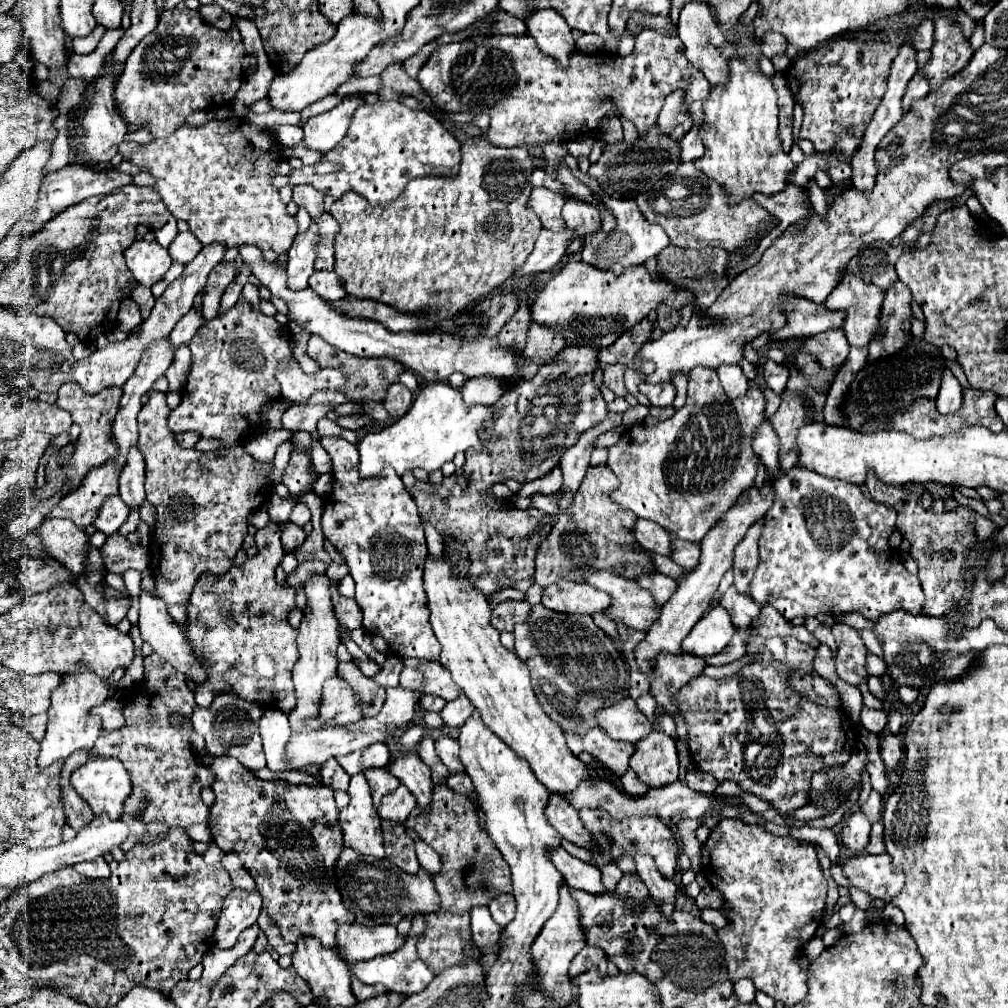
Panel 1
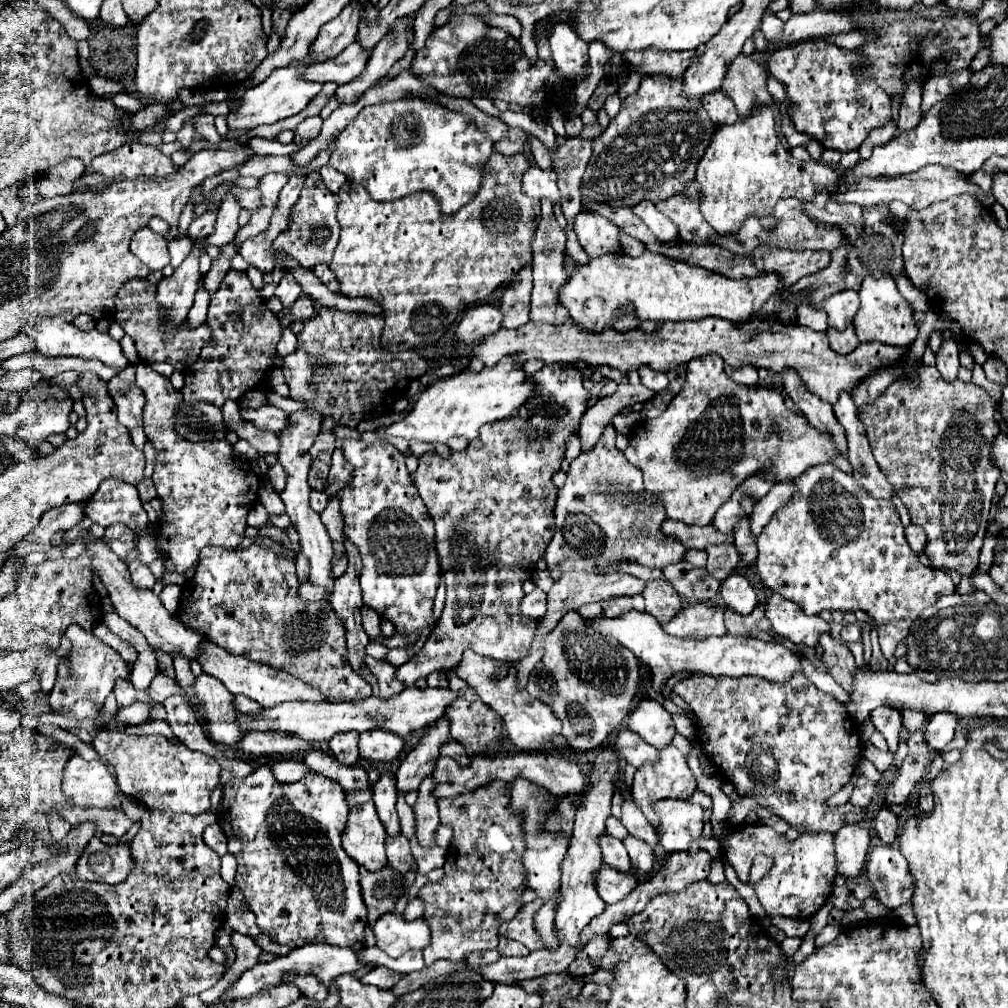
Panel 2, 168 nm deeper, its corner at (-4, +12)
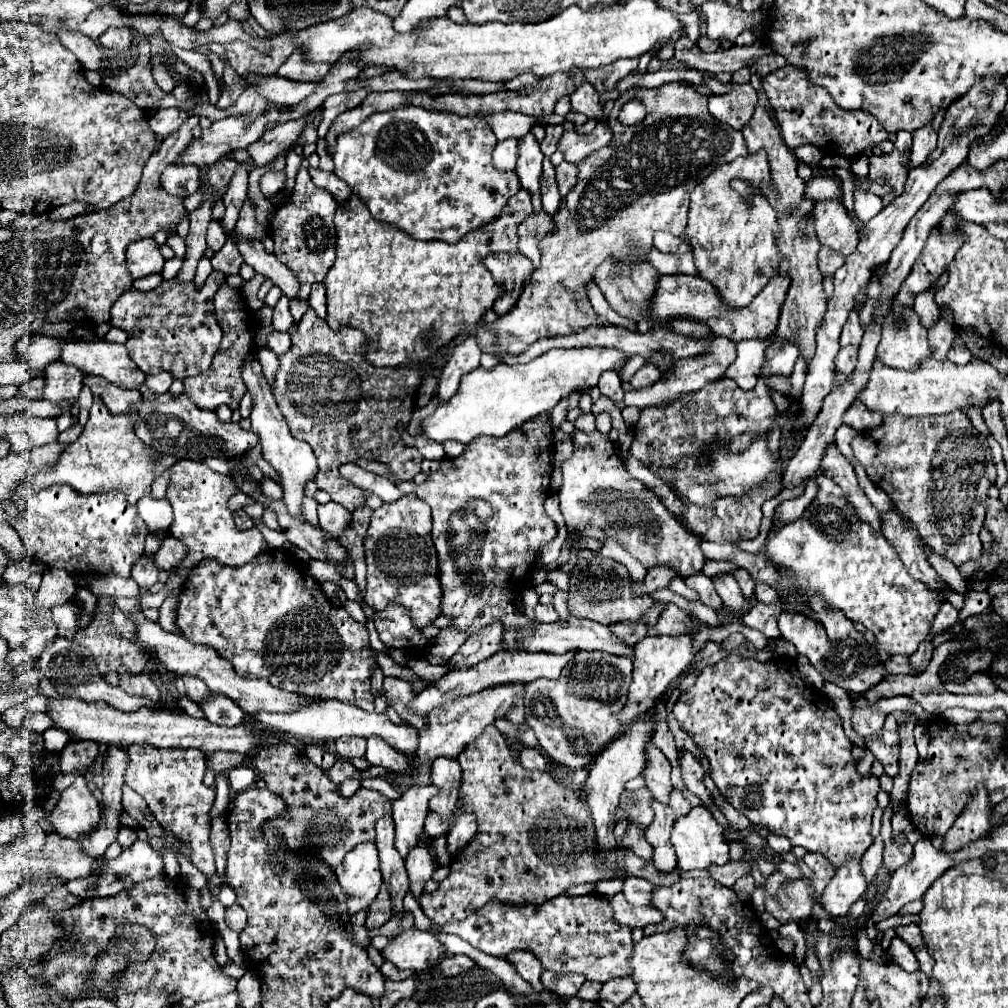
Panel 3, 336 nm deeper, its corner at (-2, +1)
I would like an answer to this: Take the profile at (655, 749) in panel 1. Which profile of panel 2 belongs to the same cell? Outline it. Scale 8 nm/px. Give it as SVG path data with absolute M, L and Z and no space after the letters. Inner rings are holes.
M668 745L660 751L660 761L656 763L646 763L638 769L636 777L634 777L634 783L632 783L632 797L634 801L638 803L638 807L642 809L642 813L646 815L646 819L650 821L650 825L654 829L658 829L660 825L660 819L658 815L654 813L652 805L660 799L686 799L690 797L694 791L696 791L696 777L692 775L692 769L688 767L686 763L686 757L674 747L674 745Z

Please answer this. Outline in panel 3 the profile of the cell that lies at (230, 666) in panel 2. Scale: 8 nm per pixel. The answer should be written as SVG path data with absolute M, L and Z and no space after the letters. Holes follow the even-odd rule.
M314 698L312 702L302 702L296 710L292 712L254 712L252 720L266 730L274 732L288 732L296 736L304 736L306 740L334 740L340 736L360 736L360 738L370 738L370 736L380 736L390 742L390 746L402 750L404 754L414 754L418 746L418 734L416 728L412 726L402 726L402 724L392 724L386 714L376 714L376 712L364 712L358 706L350 706L338 700L320 700Z

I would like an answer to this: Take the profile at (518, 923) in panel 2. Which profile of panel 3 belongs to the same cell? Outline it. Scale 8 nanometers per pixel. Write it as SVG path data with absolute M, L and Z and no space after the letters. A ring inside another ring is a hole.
M596 892L580 896L580 902L578 896L572 898L560 894L540 906L524 906L518 912L514 912L512 906L504 906L498 908L498 912L490 912L490 918L488 906L484 906L482 910L470 914L470 918L450 926L440 926L440 930L456 934L474 948L498 958L504 958L512 950L528 950L542 962L546 970L558 974L576 972L600 984L630 976L628 956L634 948L630 928L614 922L608 900Z

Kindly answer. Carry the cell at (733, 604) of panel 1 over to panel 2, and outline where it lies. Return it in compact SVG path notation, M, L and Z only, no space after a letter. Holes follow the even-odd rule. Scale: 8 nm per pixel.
M732 573L720 587L720 595L726 603L726 607L746 615L746 613L752 613L752 609L756 607L758 599L756 599L756 593L752 589L752 585L748 583L748 579L740 573Z

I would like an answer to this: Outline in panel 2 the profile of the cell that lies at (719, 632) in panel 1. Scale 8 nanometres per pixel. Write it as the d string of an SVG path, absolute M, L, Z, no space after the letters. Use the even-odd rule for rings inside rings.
M704 603L684 607L670 623L664 625L668 635L684 639L706 639L712 635L726 635L724 609L708 607Z

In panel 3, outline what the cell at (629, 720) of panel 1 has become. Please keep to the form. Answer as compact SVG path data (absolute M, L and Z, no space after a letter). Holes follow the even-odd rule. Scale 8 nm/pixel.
M678 748L678 760L680 760L680 770L682 770L682 778L684 778L686 788L702 800L702 806L708 806L712 802L712 796L702 784L704 770L702 770L700 762L684 748Z

